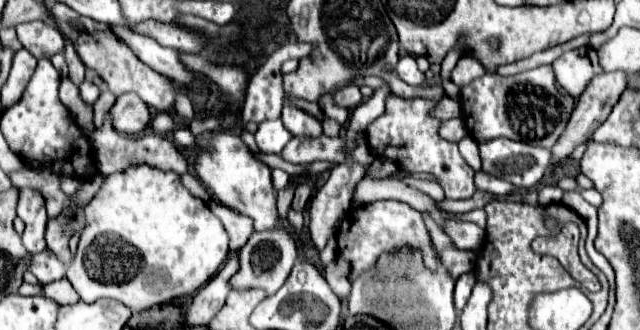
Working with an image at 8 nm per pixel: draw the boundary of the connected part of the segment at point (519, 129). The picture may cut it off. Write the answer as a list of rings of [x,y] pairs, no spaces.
[[[538,66],[514,76],[484,74],[460,86],[462,120],[470,136],[480,144],[504,136],[516,142],[552,148],[570,120],[574,104],[574,98],[558,88],[552,66]]]

